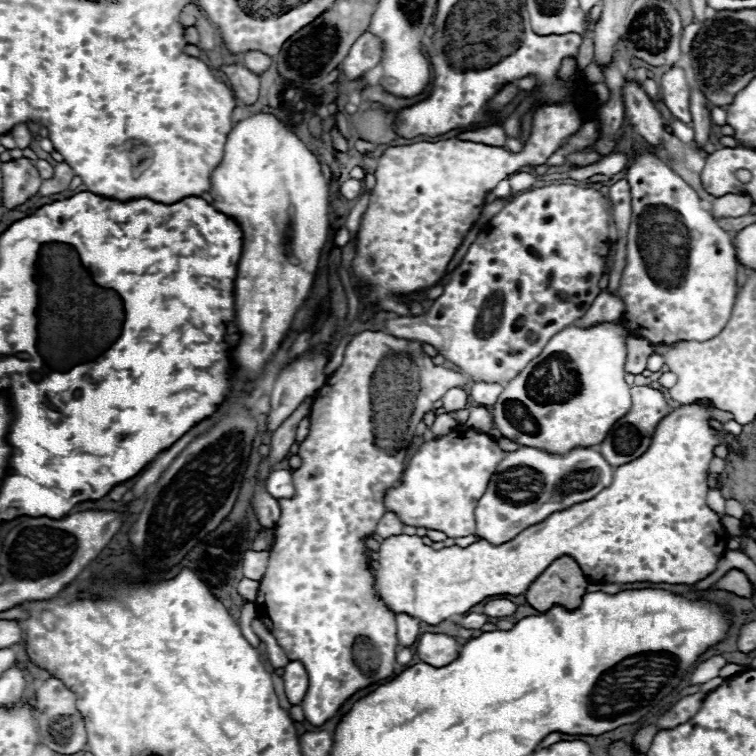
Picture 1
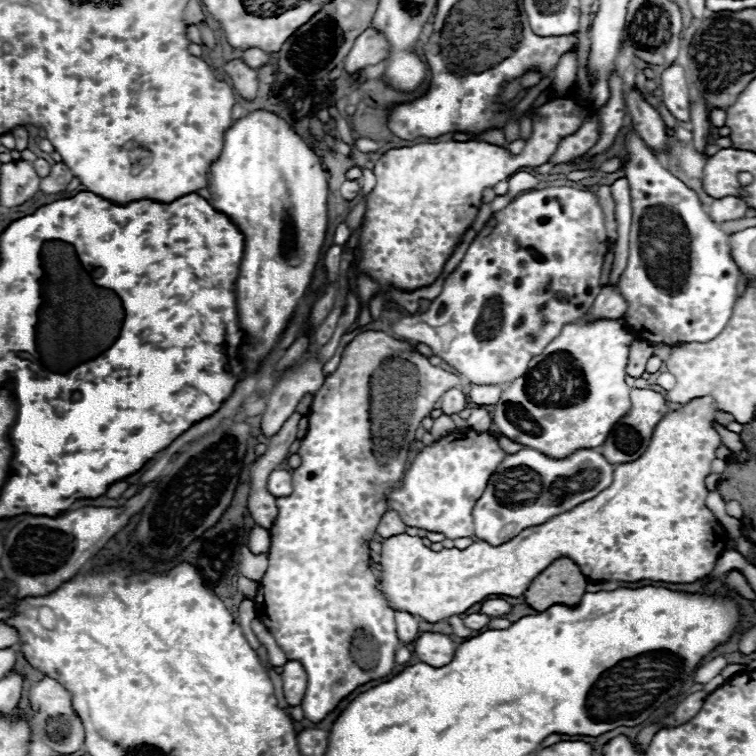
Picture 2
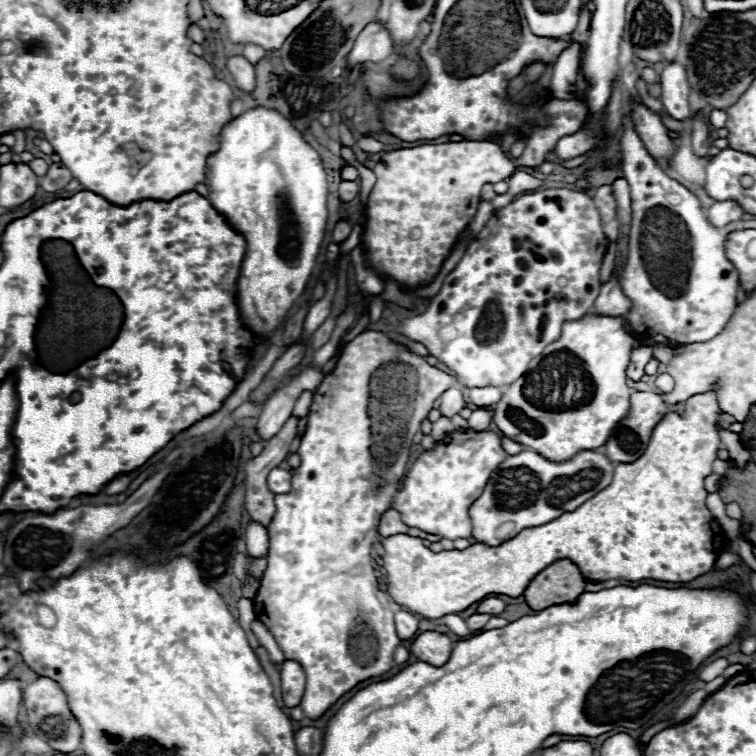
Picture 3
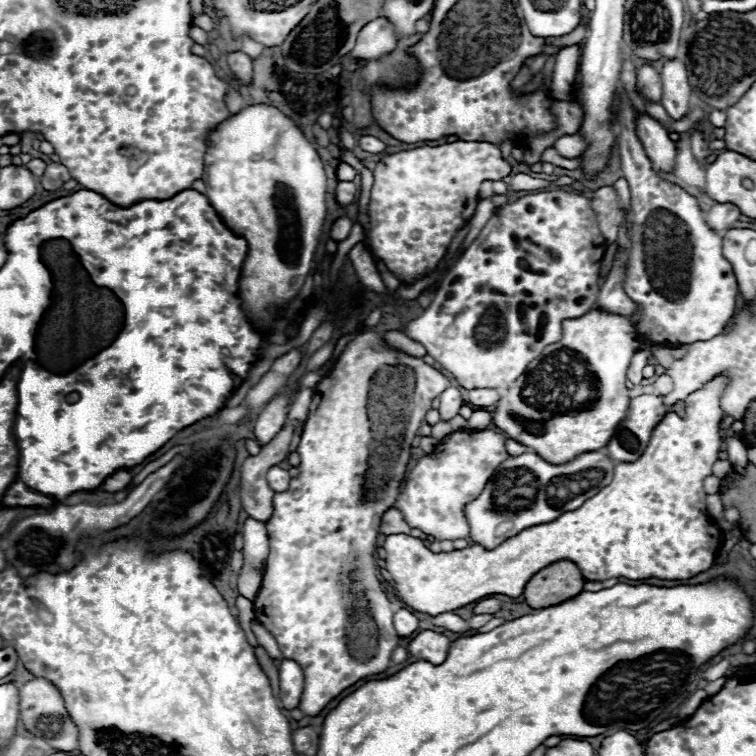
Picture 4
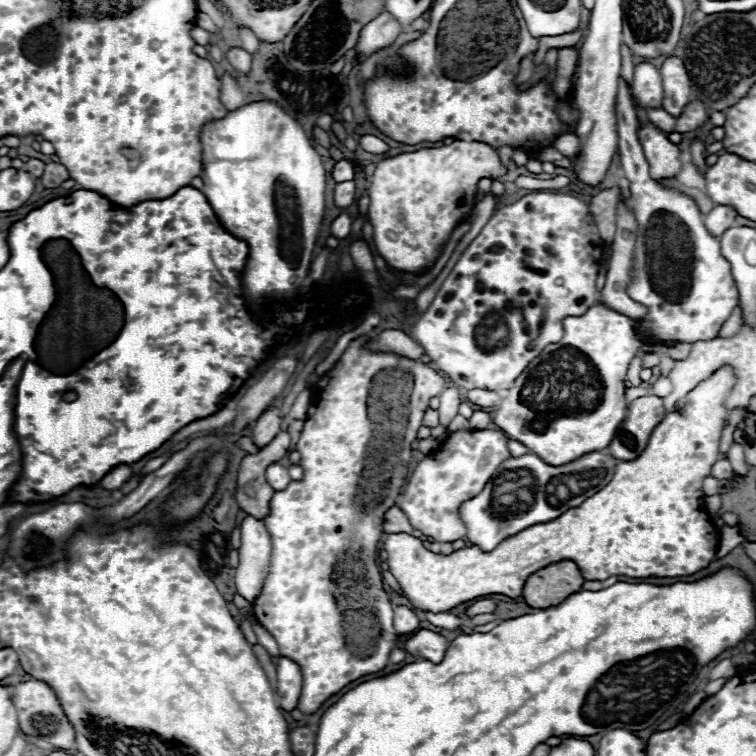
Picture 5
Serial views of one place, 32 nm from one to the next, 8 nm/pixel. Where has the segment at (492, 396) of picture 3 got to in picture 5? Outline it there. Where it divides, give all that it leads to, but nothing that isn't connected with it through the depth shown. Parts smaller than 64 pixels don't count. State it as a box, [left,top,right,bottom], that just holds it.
[466,388,500,408]

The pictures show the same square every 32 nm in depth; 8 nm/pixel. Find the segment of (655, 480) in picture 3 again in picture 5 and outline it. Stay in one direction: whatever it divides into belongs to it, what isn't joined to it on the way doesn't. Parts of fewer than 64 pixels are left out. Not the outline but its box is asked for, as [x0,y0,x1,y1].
[384,366,734,614]

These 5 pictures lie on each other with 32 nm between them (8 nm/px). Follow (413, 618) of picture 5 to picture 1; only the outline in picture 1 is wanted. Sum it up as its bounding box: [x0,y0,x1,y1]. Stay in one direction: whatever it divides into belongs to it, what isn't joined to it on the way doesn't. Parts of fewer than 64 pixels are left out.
[396,614,420,648]

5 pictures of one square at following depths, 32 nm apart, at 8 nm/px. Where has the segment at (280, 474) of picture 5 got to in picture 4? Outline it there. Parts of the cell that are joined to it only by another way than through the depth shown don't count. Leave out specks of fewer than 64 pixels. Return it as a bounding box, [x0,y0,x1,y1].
[266,466,290,492]

